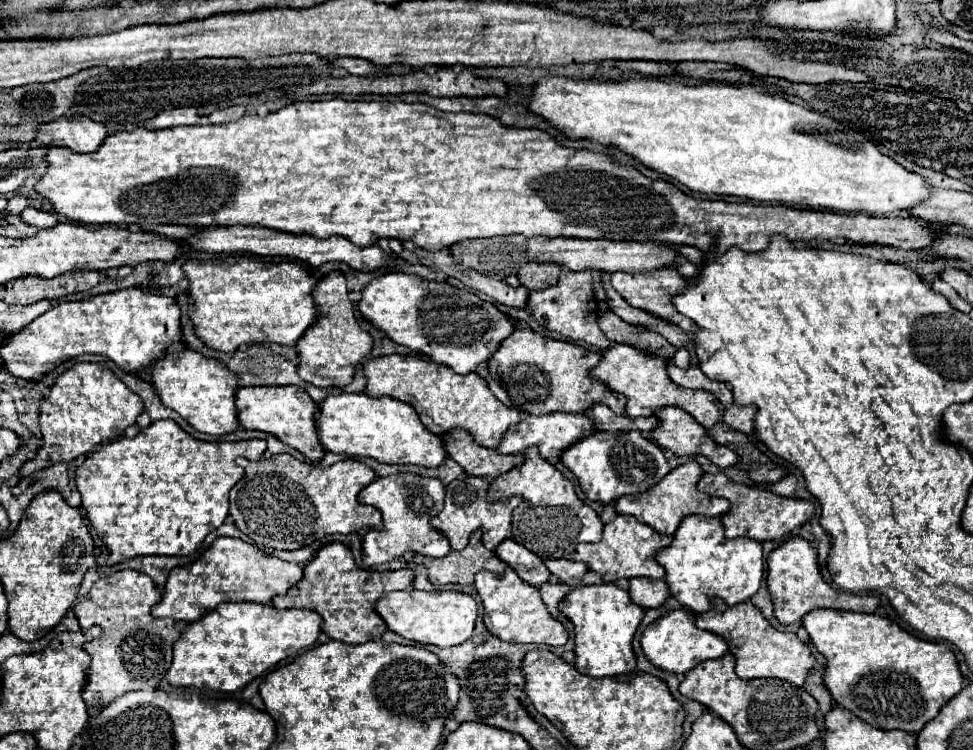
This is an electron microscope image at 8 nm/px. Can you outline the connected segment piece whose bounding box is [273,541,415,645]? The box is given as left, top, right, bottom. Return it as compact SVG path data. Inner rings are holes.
M335 541L325 545L305 567L303 579L291 587L285 595L277 595L273 599L273 607L277 609L291 609L291 607L303 607L317 611L323 617L323 633L327 633L335 641L359 645L365 641L379 641L381 635L387 631L385 621L375 611L375 603L383 593L409 589L413 585L415 573L411 569L399 569L399 571L365 571L361 569L351 551Z

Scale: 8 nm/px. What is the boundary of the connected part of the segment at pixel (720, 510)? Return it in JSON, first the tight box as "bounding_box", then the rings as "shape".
{"bounding_box":[615,461,731,535],"shape":[[[697,461],[683,463],[683,465],[675,467],[667,477],[663,477],[663,481],[659,481],[649,491],[639,493],[639,495],[619,497],[615,503],[615,509],[617,509],[617,513],[633,515],[637,521],[653,527],[655,531],[659,531],[663,535],[673,535],[677,531],[679,523],[689,515],[721,517],[723,513],[727,513],[727,509],[731,509],[731,503],[727,499],[719,499],[719,497],[711,497],[707,493],[701,493],[697,489],[697,483],[701,477],[703,477],[703,471],[699,469]]]}

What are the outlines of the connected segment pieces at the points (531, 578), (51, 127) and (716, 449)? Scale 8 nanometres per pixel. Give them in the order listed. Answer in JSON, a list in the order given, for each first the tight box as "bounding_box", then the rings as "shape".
[{"bounding_box":[495,539,551,587],"shape":[[[505,539],[505,541],[497,547],[495,553],[497,553],[499,559],[503,559],[511,569],[515,569],[517,575],[519,575],[525,583],[529,583],[529,585],[539,587],[539,585],[543,585],[543,583],[547,583],[547,581],[551,579],[551,573],[547,573],[545,563],[543,563],[539,557],[535,557],[535,553],[531,553],[531,551],[525,549],[523,545],[515,543],[513,539]]]},{"bounding_box":[31,117,107,153],"shape":[[[61,117],[43,125],[31,145],[63,147],[77,153],[97,151],[107,139],[103,123],[95,123],[89,117]]]},{"bounding_box":[649,407,739,467],"shape":[[[667,407],[657,411],[659,427],[649,433],[657,445],[671,449],[675,455],[703,455],[715,461],[717,467],[733,467],[739,463],[739,455],[723,445],[717,445],[707,431],[683,409]]]}]

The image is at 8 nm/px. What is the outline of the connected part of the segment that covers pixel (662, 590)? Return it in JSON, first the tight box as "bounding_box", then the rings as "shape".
{"bounding_box":[629,579,669,609],"shape":[[[631,579],[631,587],[629,587],[631,599],[637,605],[643,605],[643,609],[653,609],[653,607],[661,607],[669,593],[669,587],[665,581],[655,581],[655,579]]]}

